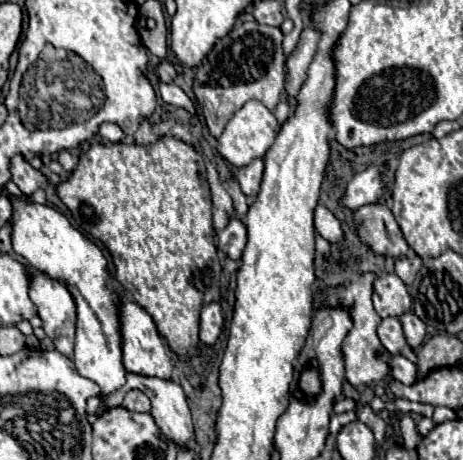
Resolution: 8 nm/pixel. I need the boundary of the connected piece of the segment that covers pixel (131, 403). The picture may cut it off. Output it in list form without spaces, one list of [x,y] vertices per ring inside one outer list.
[[[134,389],[134,391],[128,391],[126,395],[124,395],[124,401],[122,401],[122,407],[126,407],[128,411],[138,411],[138,413],[148,413],[150,411],[150,399],[142,393],[142,391],[138,391],[138,389]]]

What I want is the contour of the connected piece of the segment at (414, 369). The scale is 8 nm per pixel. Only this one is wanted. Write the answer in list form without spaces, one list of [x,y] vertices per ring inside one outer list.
[[[394,355],[390,357],[390,375],[398,381],[402,381],[404,385],[412,385],[420,379],[420,369],[416,363],[408,361],[402,355]]]

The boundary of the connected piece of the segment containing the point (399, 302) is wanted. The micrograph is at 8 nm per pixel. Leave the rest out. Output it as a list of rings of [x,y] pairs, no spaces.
[[[386,273],[374,279],[374,293],[372,293],[376,313],[384,317],[400,317],[410,311],[412,299],[406,291],[404,281],[396,273]]]

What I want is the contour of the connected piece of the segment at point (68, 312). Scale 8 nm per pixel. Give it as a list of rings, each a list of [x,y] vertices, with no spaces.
[[[28,263],[26,267],[30,275],[28,297],[38,307],[38,315],[44,321],[42,329],[62,355],[72,357],[76,333],[76,303],[72,293],[46,273],[30,267]]]

